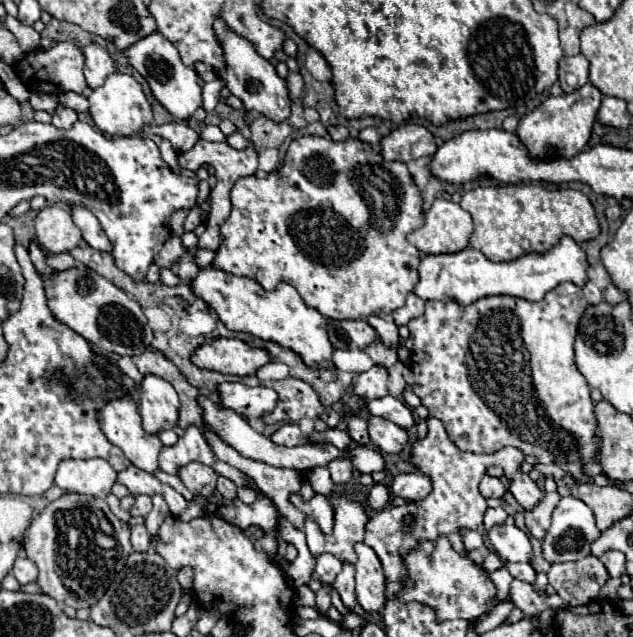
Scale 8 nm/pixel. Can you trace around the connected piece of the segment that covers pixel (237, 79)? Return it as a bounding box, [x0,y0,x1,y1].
[214,16,290,122]

